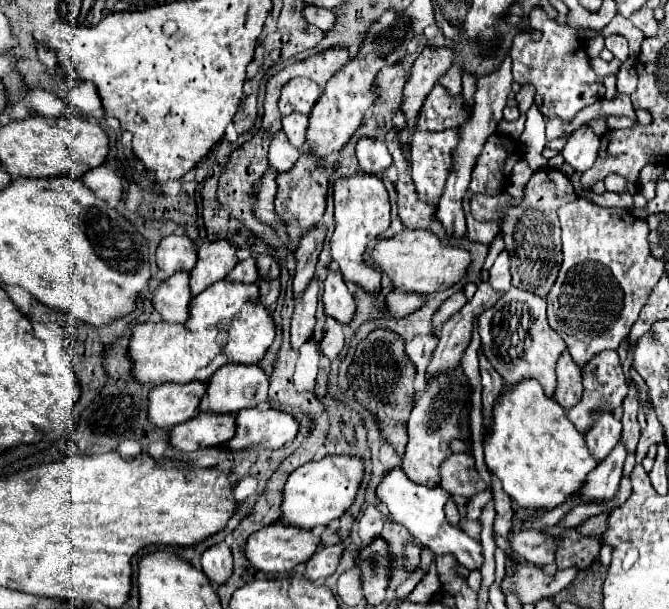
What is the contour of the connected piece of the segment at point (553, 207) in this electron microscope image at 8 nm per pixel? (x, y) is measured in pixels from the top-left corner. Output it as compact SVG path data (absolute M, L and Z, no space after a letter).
M543 168L531 176L531 180L525 186L523 202L509 210L507 210L509 196L505 192L499 196L483 196L483 194L473 196L471 200L473 218L481 222L493 220L501 226L505 250L511 254L513 286L533 292L537 296L549 294L561 266L561 228L557 210L561 204L567 204L569 200L577 200L571 180L563 172L549 168Z

